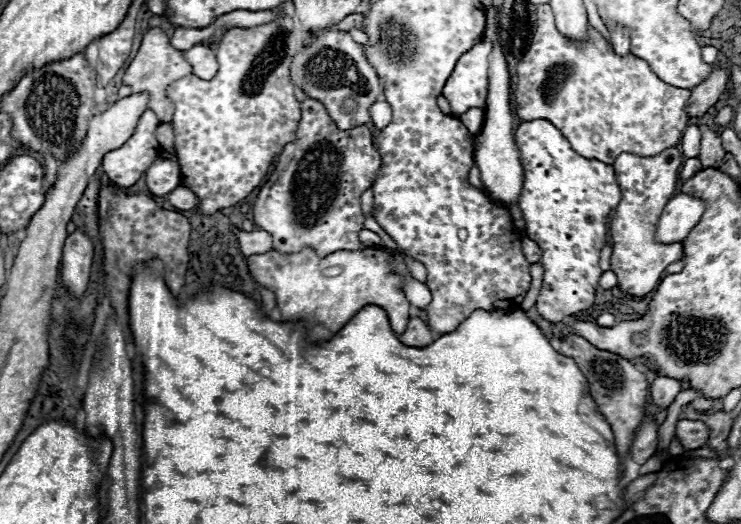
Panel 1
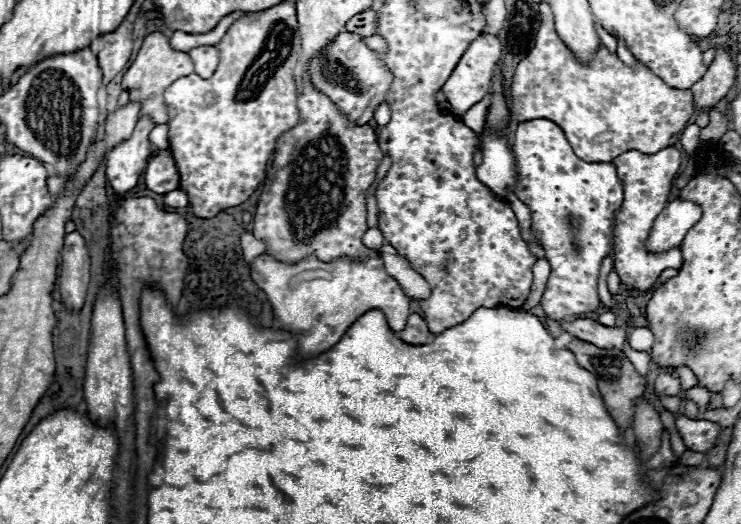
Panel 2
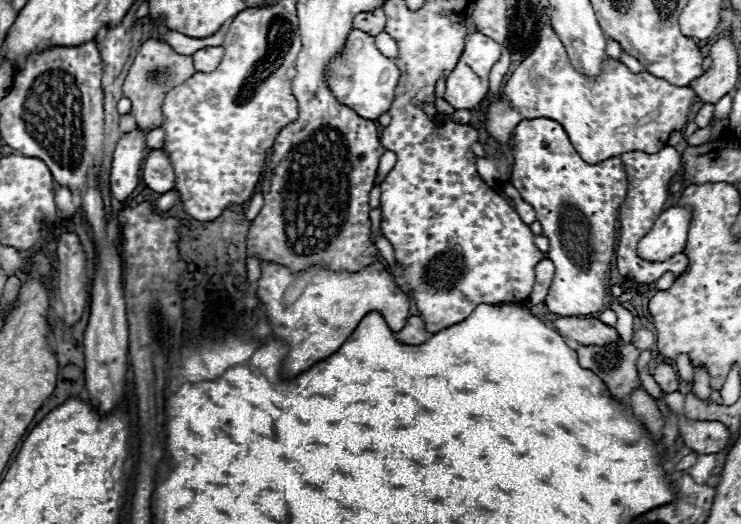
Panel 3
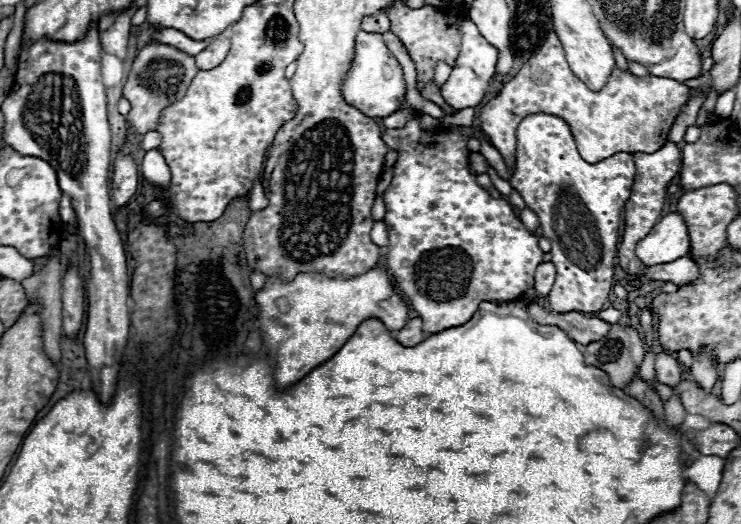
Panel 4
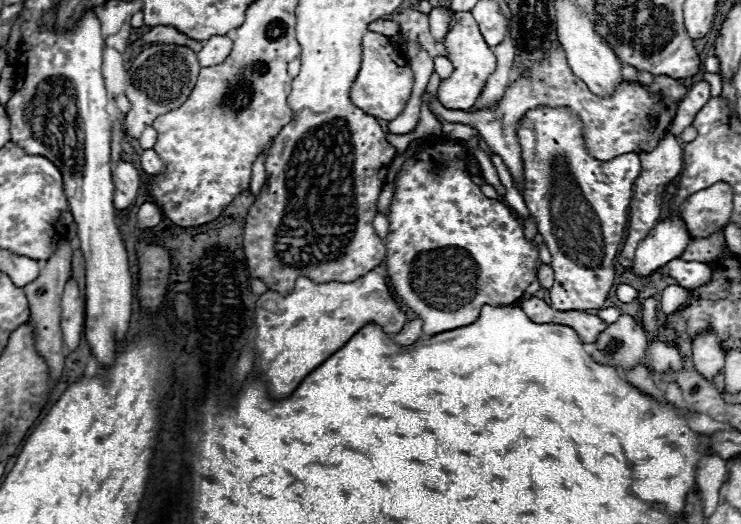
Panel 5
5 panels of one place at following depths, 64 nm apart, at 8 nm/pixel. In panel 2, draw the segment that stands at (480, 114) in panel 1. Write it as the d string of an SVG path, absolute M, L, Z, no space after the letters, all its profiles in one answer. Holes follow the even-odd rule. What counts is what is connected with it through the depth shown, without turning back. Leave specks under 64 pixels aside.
M490 94L480 102L480 104L474 104L464 116L462 116L462 122L472 128L474 132L482 132L484 130L484 124L486 124L486 114L488 114L488 106L490 106Z

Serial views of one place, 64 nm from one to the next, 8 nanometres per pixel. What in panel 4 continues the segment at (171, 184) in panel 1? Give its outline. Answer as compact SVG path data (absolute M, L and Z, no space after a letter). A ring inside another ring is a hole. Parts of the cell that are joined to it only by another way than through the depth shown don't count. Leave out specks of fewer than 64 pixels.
M148 150L142 160L142 174L144 178L156 188L168 188L170 184L170 168L164 156L158 150Z

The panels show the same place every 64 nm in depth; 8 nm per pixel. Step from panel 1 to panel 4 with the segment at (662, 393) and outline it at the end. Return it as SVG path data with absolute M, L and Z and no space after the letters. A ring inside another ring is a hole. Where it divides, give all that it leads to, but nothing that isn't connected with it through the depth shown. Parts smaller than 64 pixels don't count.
M660 352L660 354L656 356L654 370L656 370L658 382L662 382L662 384L666 384L666 386L670 386L670 388L676 388L676 384L680 382L682 366L678 364L678 360L676 360L672 354Z

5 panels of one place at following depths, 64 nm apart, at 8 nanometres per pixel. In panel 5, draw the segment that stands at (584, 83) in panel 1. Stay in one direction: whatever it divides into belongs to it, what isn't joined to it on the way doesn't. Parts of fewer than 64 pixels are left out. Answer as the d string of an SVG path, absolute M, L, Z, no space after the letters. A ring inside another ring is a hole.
M552 42L546 50L544 58L532 62L524 76L516 78L512 84L508 84L502 100L494 108L482 108L476 112L464 112L464 116L456 114L454 110L444 108L438 100L430 100L430 110L440 116L446 122L456 124L468 124L476 128L482 138L488 142L492 152L496 152L504 164L508 166L512 178L516 184L522 182L522 160L520 160L520 146L518 136L514 136L518 122L524 118L524 112L534 110L538 106L550 106L550 108L568 108L574 116L582 122L582 138L586 152L596 160L610 160L618 154L626 152L652 152L656 144L666 136L674 116L678 102L684 100L688 88L676 82L670 76L654 76L654 82L650 86L644 86L640 82L620 82L612 96L596 96L592 94L582 80L578 80L570 66L566 64L564 50L560 42Z

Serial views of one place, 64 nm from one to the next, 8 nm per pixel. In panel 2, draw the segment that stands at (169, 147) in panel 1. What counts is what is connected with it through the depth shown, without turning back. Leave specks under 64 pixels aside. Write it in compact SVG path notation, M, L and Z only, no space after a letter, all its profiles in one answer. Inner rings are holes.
M158 124L152 132L150 132L150 140L156 148L160 150L168 150L168 126L166 124Z

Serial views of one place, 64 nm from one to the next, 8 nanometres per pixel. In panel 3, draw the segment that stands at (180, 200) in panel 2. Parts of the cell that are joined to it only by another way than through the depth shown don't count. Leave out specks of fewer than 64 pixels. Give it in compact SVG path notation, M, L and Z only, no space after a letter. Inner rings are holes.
M176 190L164 192L164 194L160 196L160 200L156 202L156 210L158 210L158 212L166 212L166 210L170 210L174 204L178 204L178 202L180 202L180 194L178 194Z

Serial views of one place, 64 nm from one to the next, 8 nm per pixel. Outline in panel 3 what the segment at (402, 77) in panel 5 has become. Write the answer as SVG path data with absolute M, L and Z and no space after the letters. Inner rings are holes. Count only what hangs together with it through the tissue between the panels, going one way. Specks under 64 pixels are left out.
M352 30L348 34L340 54L332 58L330 64L326 66L326 78L324 78L334 98L340 104L352 108L364 120L376 120L382 112L390 110L398 80L400 72L394 66L394 62L378 52L378 48L374 46L374 36L368 36L366 32L360 30Z

